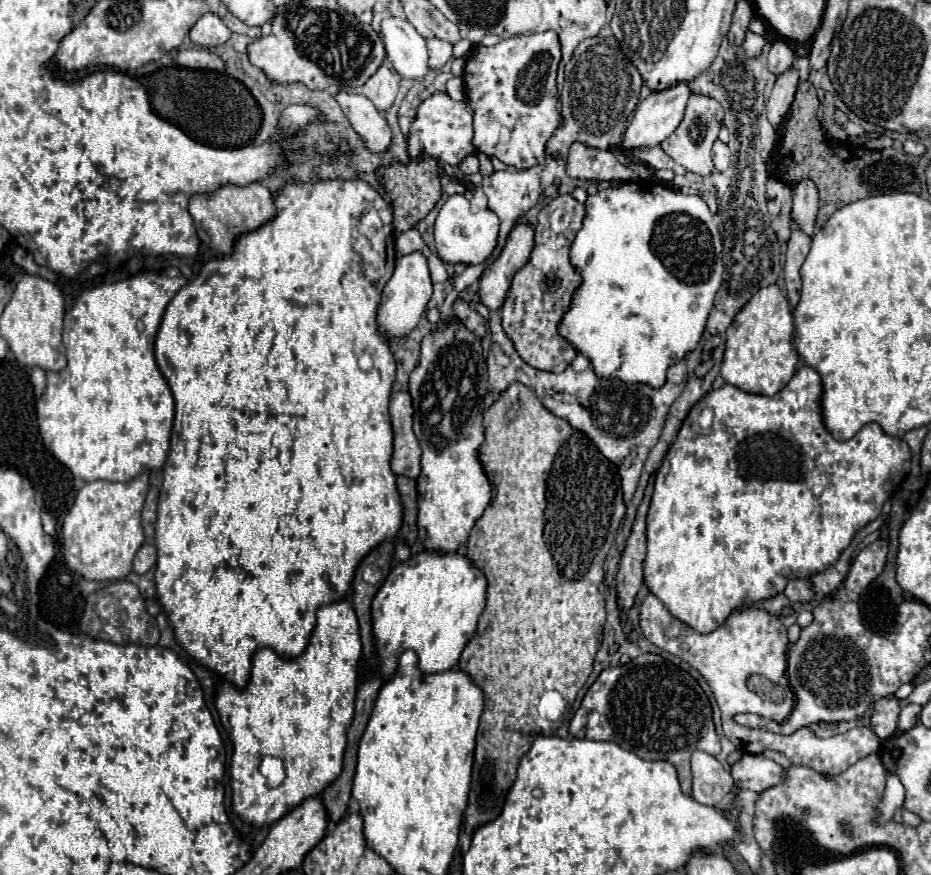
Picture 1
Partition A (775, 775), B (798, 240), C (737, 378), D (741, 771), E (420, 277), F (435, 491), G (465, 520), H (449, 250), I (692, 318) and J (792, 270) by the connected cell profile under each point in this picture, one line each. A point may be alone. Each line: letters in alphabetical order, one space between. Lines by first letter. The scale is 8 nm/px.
A D
B J
C
E
F G
H
I

